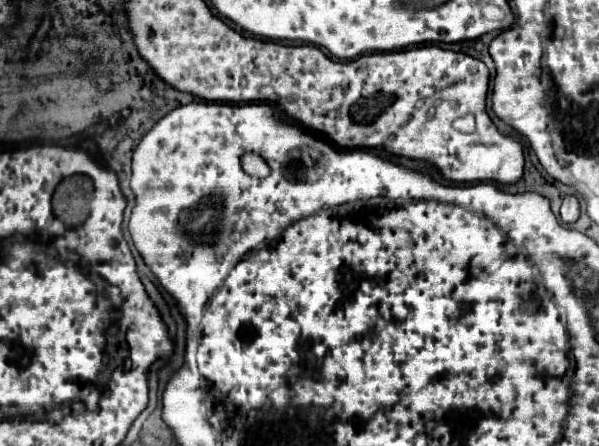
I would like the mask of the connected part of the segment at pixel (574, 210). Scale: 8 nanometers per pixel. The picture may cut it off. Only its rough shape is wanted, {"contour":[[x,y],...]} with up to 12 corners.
{"contour":[[567,195],[561,205],[563,223],[579,219],[579,201]]}

